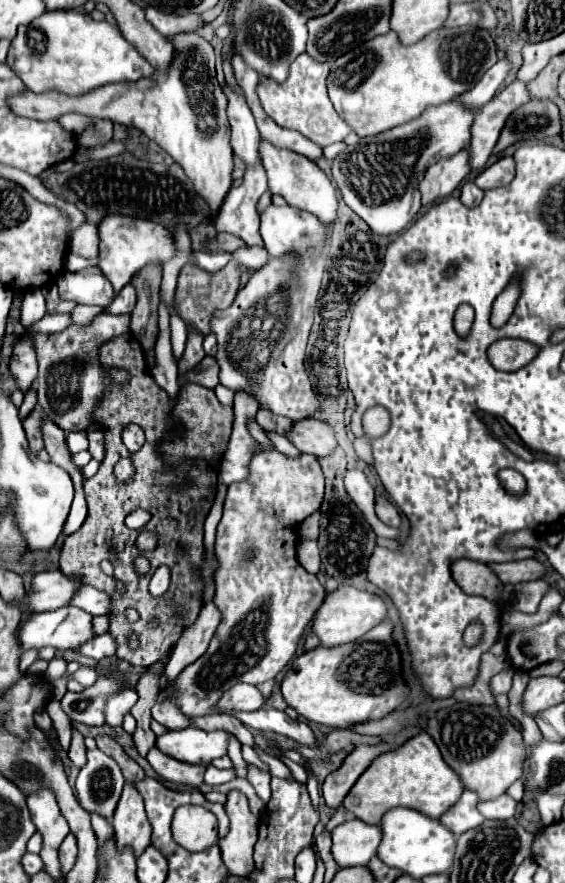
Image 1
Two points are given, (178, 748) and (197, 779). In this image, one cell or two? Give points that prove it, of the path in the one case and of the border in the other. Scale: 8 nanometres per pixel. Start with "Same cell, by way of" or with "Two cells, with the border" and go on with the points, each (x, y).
Two cells, with the border (155, 746), (162, 753), (164, 753), (164, 755), (168, 755), (168, 757), (173, 757), (174, 759), (180, 760), (182, 761), (182, 763), (206, 766)

